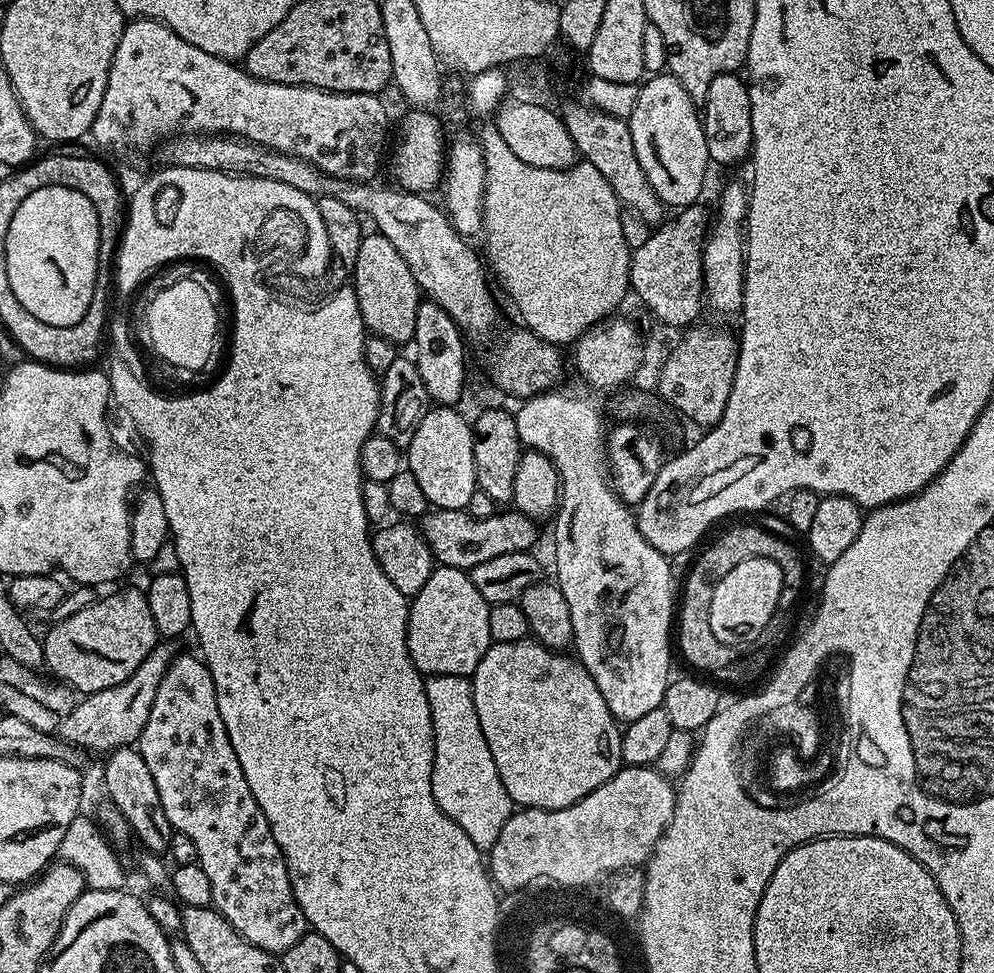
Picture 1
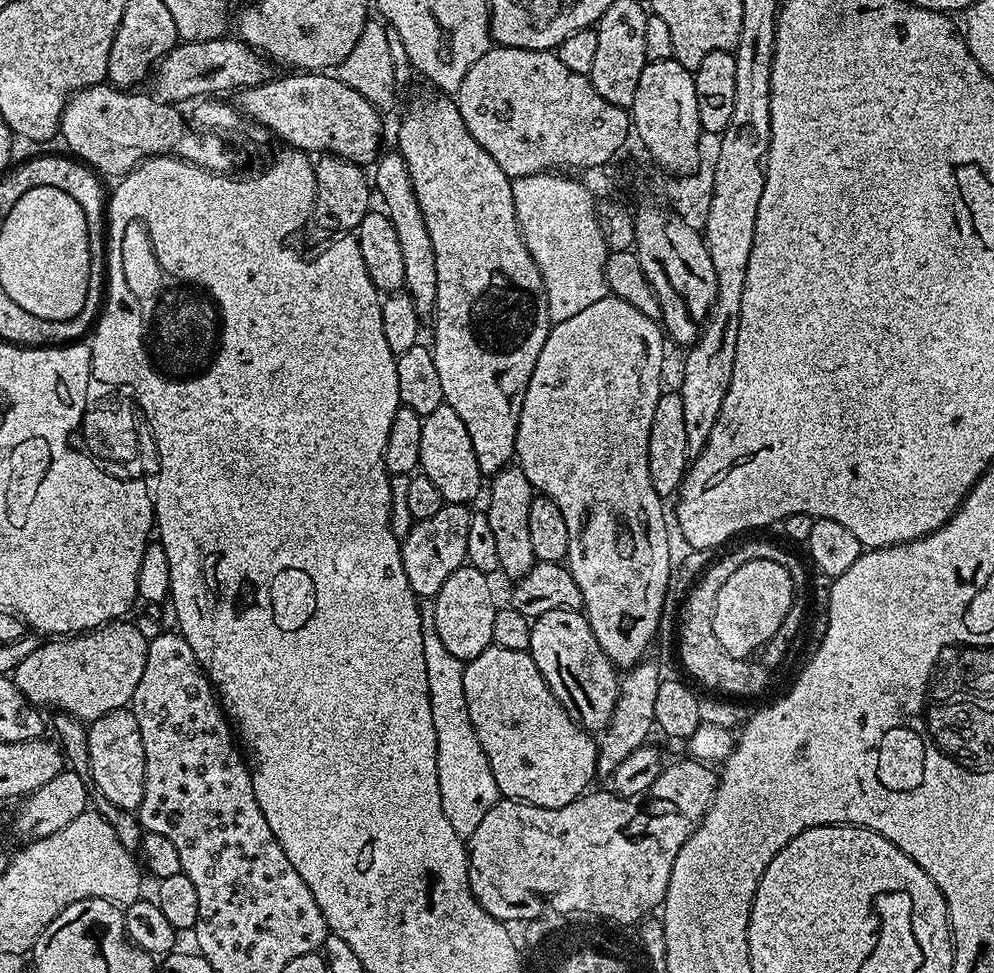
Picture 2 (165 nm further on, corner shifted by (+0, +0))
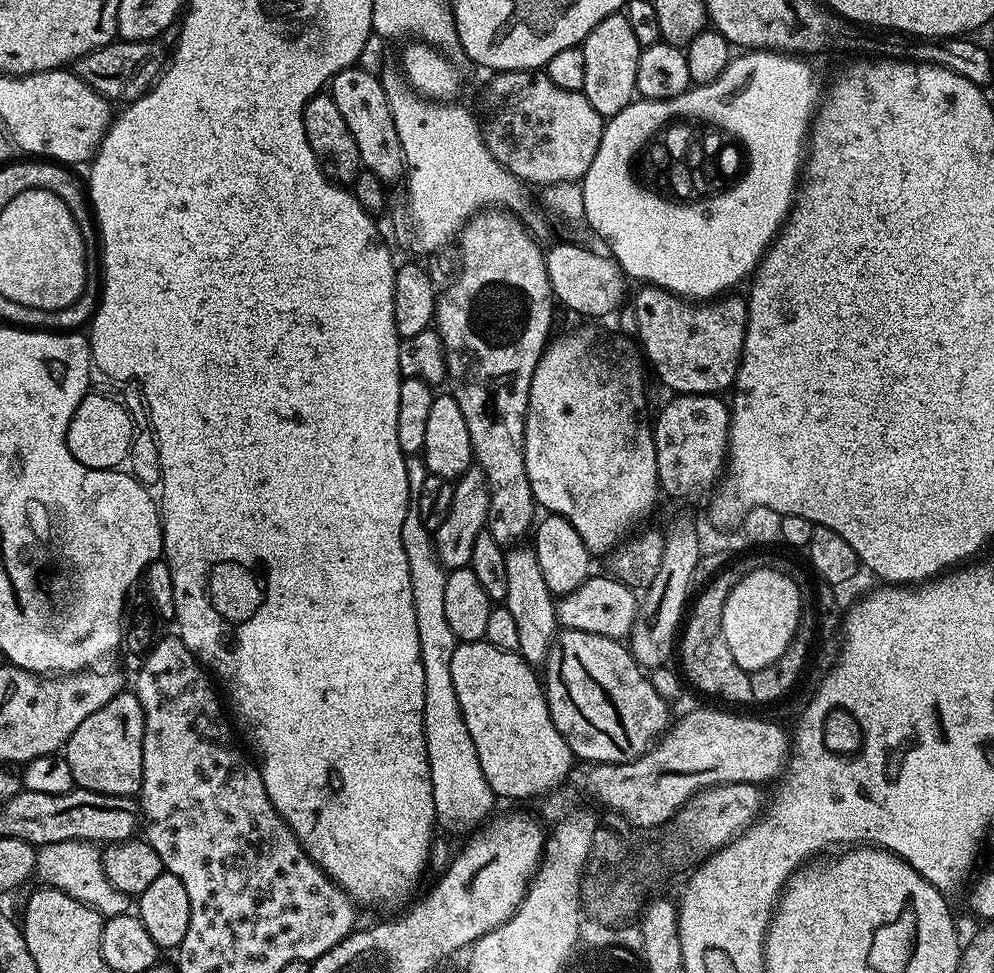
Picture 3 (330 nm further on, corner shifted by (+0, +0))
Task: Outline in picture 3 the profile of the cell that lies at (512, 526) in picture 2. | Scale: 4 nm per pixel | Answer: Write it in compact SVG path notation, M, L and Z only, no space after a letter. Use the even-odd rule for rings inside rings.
M512 546L507 549L504 553L506 558L506 598L502 601L503 607L510 610L510 615L514 617L514 623L518 625L518 652L524 657L524 661L527 664L533 666L543 665L544 661L548 659L548 651L552 645L553 640L556 639L556 634L558 631L558 625L556 622L556 600L554 599L554 594L546 586L546 578L542 578L542 566L538 566L538 558L536 557L535 547L528 546L528 548L516 548L520 546Z

